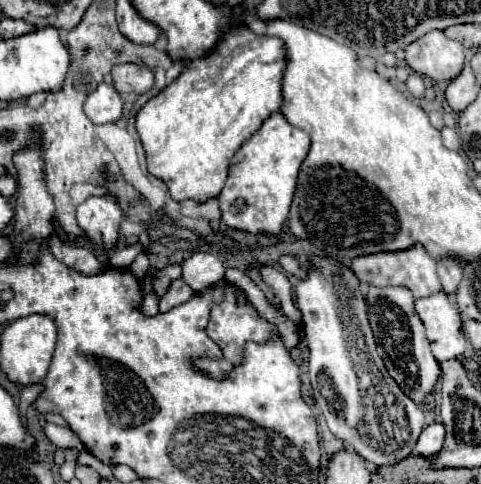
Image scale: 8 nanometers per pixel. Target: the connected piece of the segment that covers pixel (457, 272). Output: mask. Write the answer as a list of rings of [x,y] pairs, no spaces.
[[[445,259],[445,261],[437,261],[437,271],[439,271],[441,285],[443,285],[443,293],[447,293],[449,297],[455,295],[457,285],[463,275],[463,265],[455,259]]]

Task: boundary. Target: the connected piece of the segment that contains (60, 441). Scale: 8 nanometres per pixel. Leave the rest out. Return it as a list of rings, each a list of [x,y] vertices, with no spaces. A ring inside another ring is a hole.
[[[48,422],[45,425],[45,435],[57,445],[57,447],[77,447],[83,451],[83,443],[79,441],[79,437],[67,429],[67,427],[58,426],[54,423]]]

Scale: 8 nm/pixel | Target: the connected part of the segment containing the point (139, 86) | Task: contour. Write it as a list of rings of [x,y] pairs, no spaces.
[[[117,65],[111,71],[111,79],[113,79],[113,87],[119,93],[135,93],[135,95],[143,95],[147,93],[153,83],[155,83],[155,73],[151,67],[145,65]]]

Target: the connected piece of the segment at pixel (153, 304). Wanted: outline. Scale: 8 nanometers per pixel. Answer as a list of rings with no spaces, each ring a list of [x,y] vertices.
[[[155,293],[143,297],[143,301],[141,301],[141,313],[145,313],[145,317],[155,317],[155,315],[159,313],[157,295],[155,295]]]

